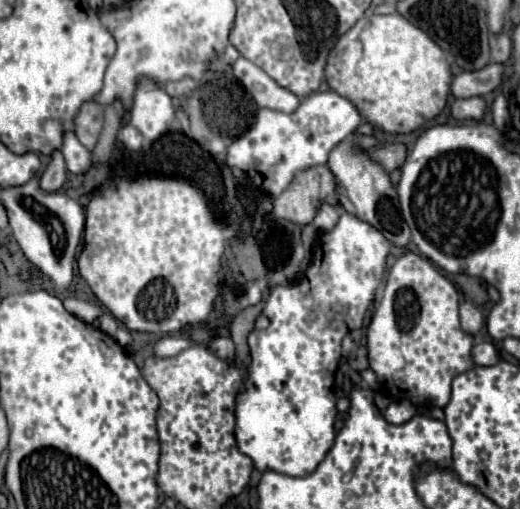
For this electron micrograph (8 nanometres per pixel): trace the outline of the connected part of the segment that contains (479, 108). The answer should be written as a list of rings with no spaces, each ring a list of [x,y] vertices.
[[[471,97],[471,99],[455,99],[451,107],[451,115],[459,121],[475,119],[481,121],[487,111],[487,101],[483,97]]]

